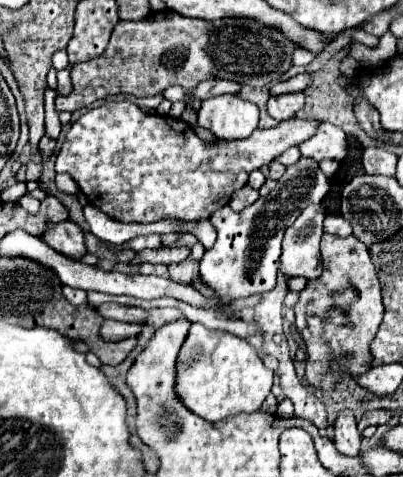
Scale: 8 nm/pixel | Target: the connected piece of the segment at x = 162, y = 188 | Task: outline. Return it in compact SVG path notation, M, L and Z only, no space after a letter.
M109 101L103 107L87 111L71 125L57 155L55 171L69 173L89 203L113 219L127 223L153 223L163 217L199 221L209 219L217 209L225 207L231 195L247 183L251 171L261 165L269 165L285 149L307 141L317 131L319 123L319 119L291 117L273 129L257 129L247 139L217 141L215 145L207 145L181 119L173 119L169 115L147 115L131 101Z

